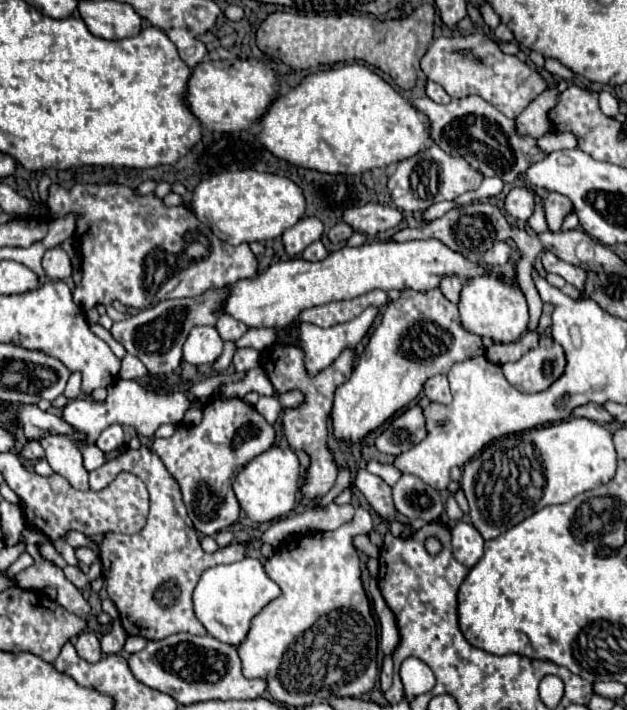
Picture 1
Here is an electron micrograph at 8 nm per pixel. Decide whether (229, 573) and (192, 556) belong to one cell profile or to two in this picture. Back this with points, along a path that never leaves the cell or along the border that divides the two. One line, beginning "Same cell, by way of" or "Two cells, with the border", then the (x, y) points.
Two cells, with the border (206, 633), (205, 627), (195, 616), (193, 602), (193, 594), (200, 577), (205, 570), (213, 566), (232, 564), (250, 555)

